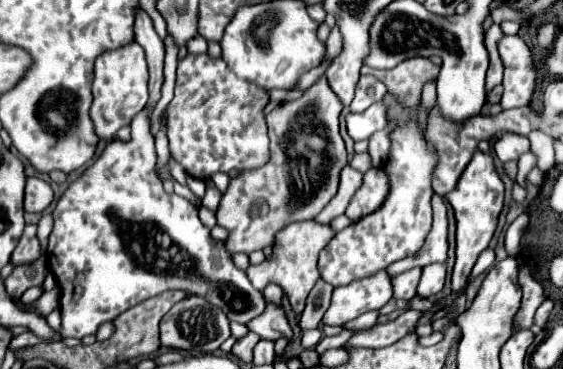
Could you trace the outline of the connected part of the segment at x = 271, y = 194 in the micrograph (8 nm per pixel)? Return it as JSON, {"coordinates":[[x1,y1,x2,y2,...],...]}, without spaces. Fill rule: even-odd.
{"coordinates":[[325,77,317,79,309,89,303,91,299,99,283,101,267,115,269,139,271,139,271,161,255,171,239,173,231,179,225,195,221,197,217,209,217,225,229,231,225,239,225,249,229,255,233,253,251,253,257,249,265,249,273,245,273,237,277,231,295,221,315,219,325,205,335,197,339,187,341,169,349,163,345,143,339,135,339,115,343,105,339,97,329,91,329,83],[297,135,321,137,321,147,331,157,331,165,327,169,315,169,305,165,305,155,297,143],[311,171,319,171,319,181,311,181]]}

